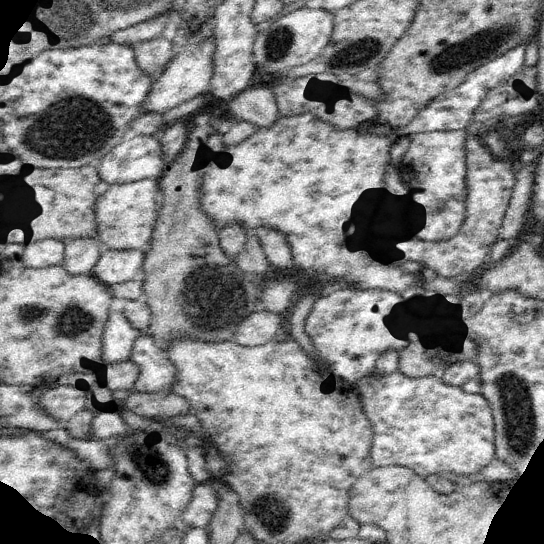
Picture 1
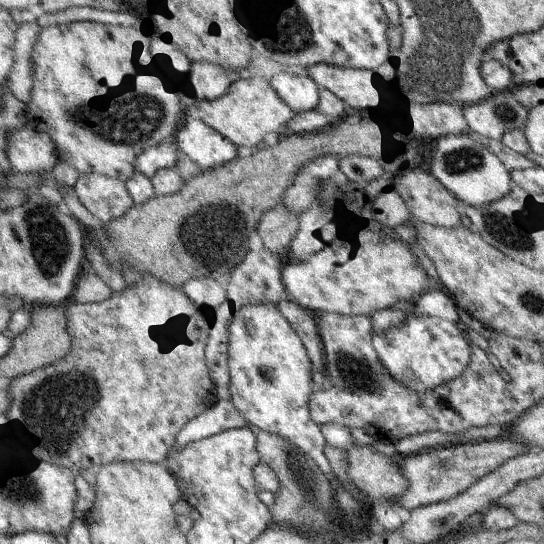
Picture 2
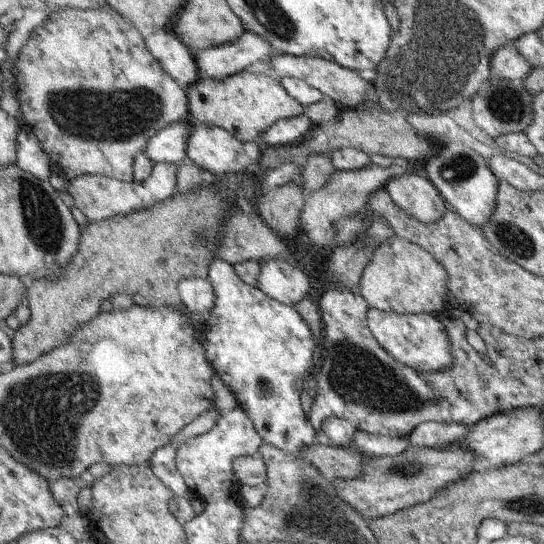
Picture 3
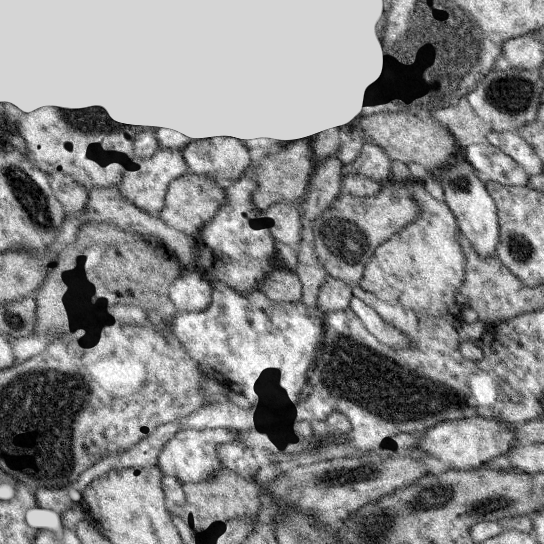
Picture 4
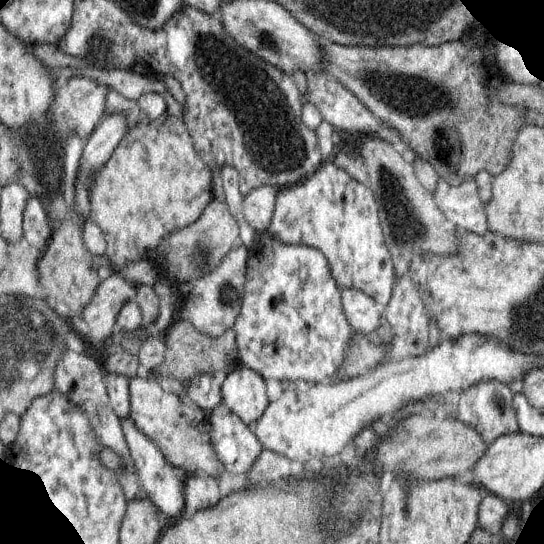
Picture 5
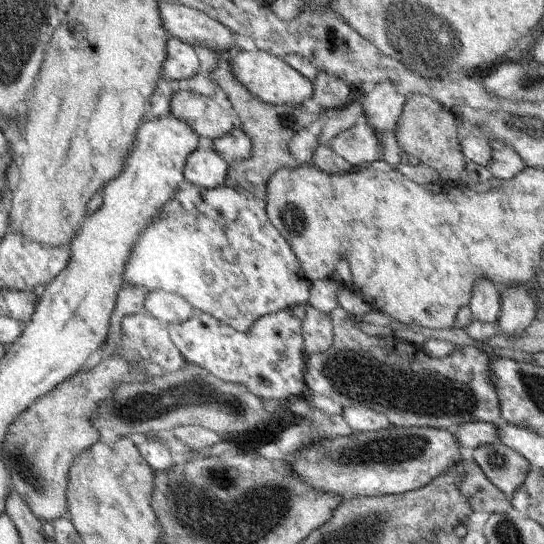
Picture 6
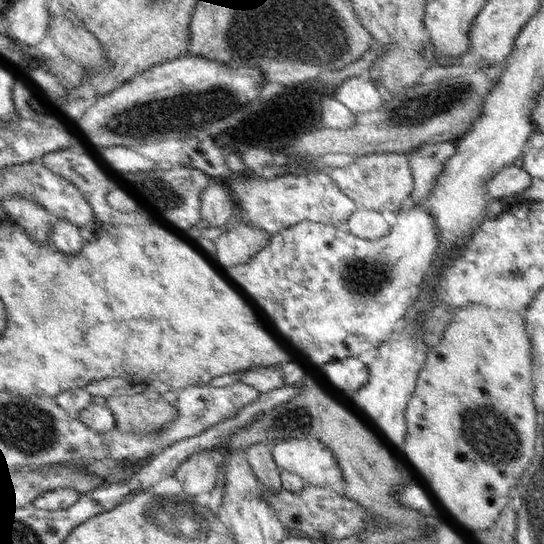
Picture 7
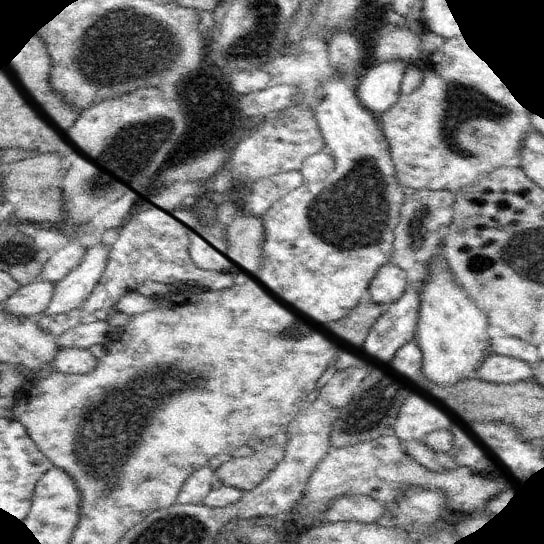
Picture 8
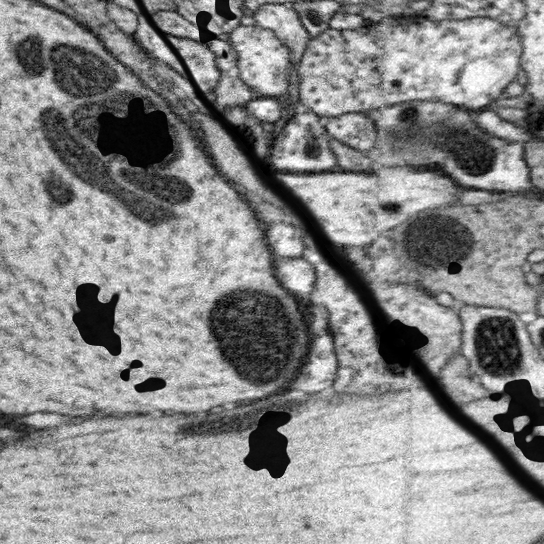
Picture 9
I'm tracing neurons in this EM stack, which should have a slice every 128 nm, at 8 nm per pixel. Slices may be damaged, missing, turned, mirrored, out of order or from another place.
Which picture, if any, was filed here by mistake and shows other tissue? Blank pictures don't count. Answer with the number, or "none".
9

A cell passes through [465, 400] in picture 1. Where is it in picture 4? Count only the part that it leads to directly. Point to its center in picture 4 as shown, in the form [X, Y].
[191, 456]

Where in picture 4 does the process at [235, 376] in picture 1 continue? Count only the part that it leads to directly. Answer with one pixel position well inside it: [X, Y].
[95, 393]

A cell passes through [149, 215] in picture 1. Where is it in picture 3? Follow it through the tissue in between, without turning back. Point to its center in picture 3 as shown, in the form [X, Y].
[244, 105]

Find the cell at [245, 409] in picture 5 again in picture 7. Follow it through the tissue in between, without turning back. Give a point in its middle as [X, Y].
[349, 373]

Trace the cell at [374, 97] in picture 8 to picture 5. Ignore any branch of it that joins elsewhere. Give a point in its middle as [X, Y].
[531, 420]

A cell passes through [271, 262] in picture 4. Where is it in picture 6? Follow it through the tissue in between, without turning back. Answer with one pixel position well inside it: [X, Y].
[215, 247]

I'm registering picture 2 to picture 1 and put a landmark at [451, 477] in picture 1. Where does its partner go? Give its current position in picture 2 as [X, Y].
[192, 532]

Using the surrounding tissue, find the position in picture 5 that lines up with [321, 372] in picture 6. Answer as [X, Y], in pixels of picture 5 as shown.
[300, 164]

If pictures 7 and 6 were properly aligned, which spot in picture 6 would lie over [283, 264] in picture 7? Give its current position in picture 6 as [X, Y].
[246, 288]

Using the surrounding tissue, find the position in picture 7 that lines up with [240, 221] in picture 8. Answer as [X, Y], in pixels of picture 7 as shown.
[273, 221]

